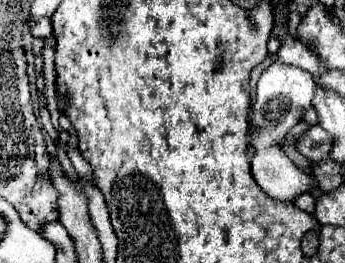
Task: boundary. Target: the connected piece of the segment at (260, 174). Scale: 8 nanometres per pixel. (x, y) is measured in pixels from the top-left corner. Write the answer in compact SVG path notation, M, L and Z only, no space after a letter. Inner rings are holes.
M271 64L259 78L257 82L257 104L253 104L253 112L249 116L251 126L261 128L263 132L255 134L251 140L251 146L255 148L255 156L251 160L251 172L255 182L269 192L269 196L277 198L277 200L287 200L293 202L295 196L311 190L315 186L315 180L301 172L291 160L287 160L283 156L283 152L277 148L287 132L303 118L305 110L309 110L311 100L315 94L315 80L309 72L295 68L295 66L287 66L287 64Z

